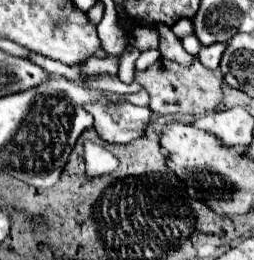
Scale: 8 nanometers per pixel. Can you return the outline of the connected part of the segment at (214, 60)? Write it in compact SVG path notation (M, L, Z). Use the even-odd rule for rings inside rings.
M214 43L210 47L202 47L200 55L198 55L198 61L206 67L206 69L218 69L218 63L220 63L220 57L224 53L228 43Z

